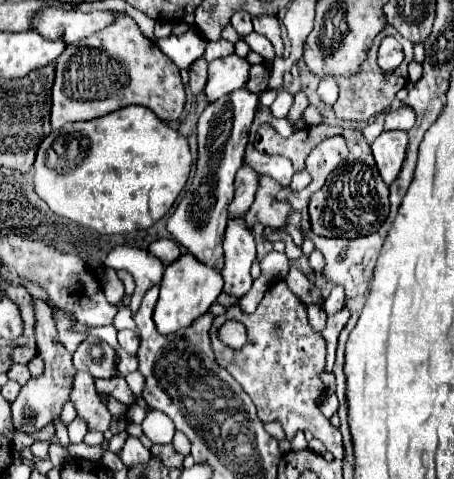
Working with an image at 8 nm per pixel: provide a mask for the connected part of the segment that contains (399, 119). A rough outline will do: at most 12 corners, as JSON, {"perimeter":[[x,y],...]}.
{"perimeter":[[397,106],[385,114],[385,130],[411,130],[415,112]]}

